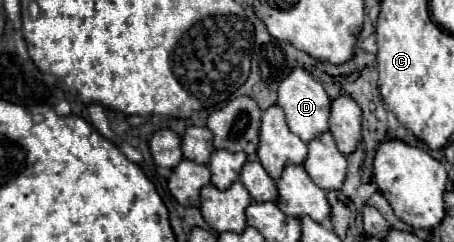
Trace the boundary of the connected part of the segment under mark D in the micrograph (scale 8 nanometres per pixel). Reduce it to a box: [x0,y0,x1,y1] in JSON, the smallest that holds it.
[277,67,329,143]

